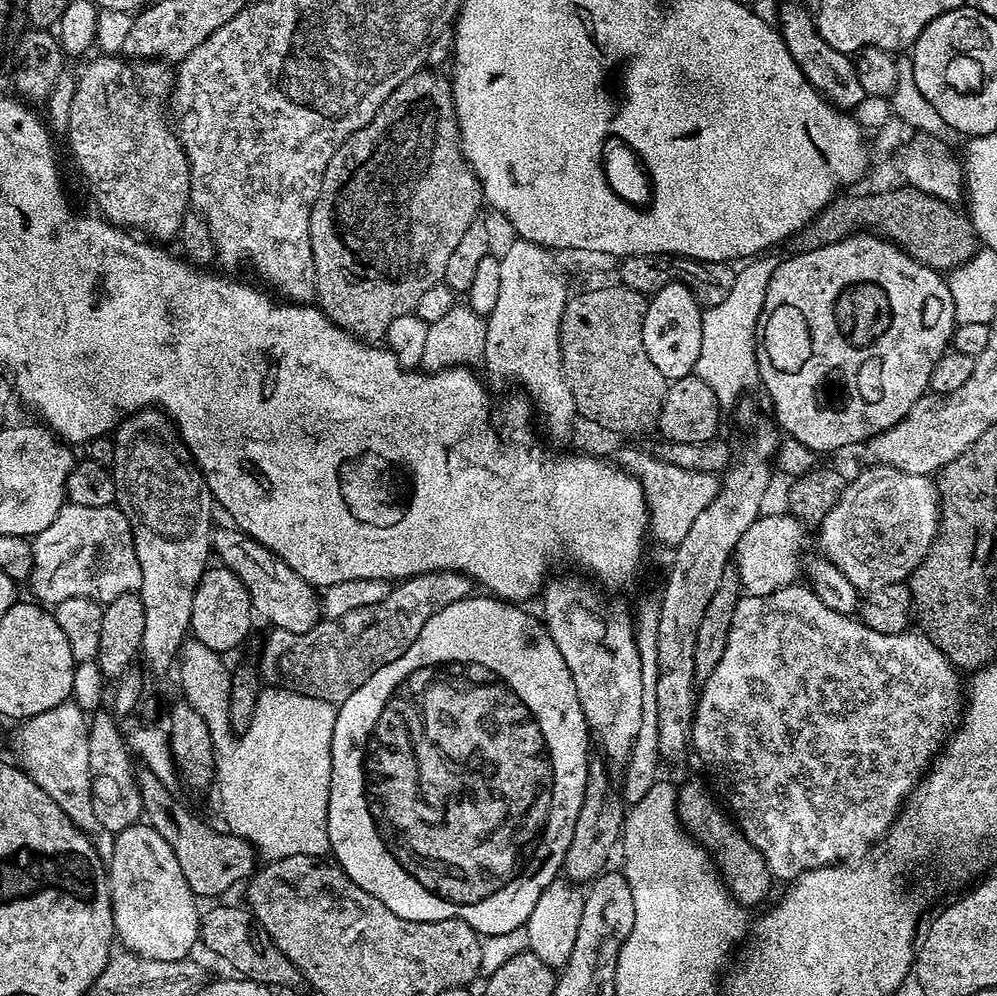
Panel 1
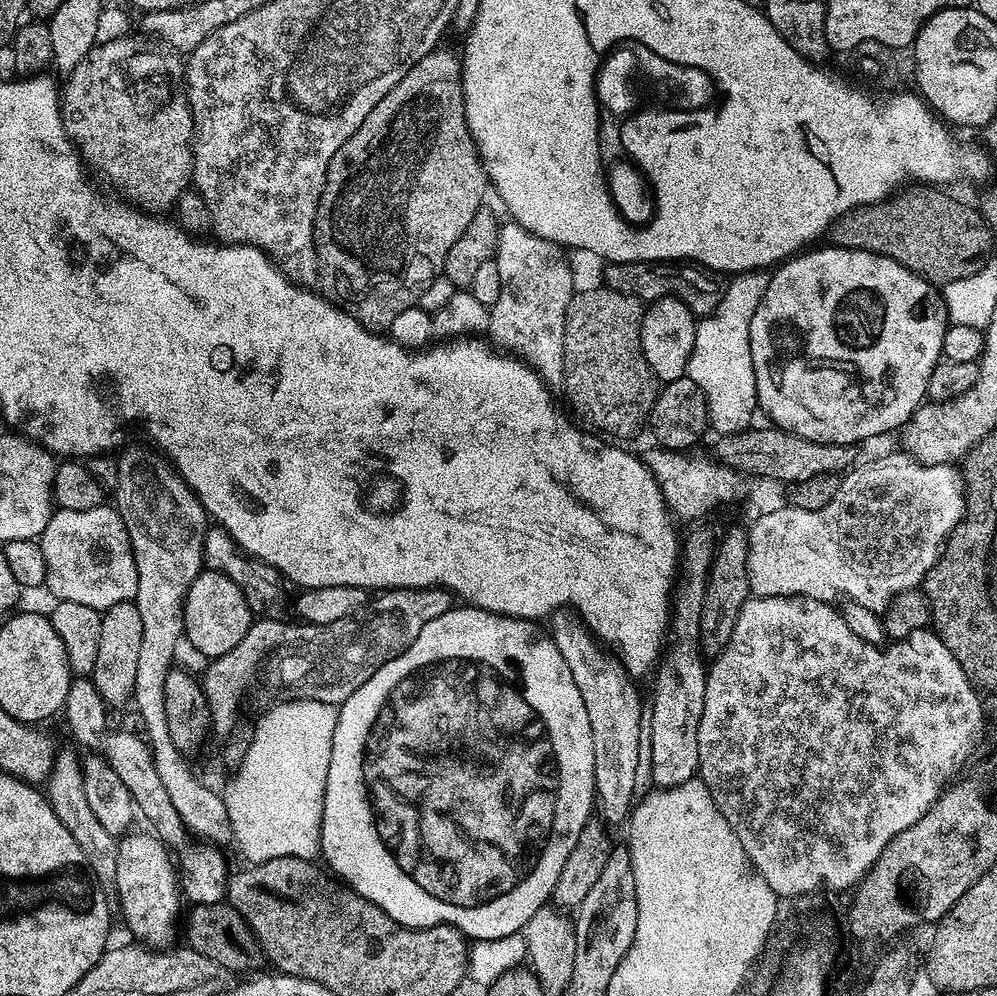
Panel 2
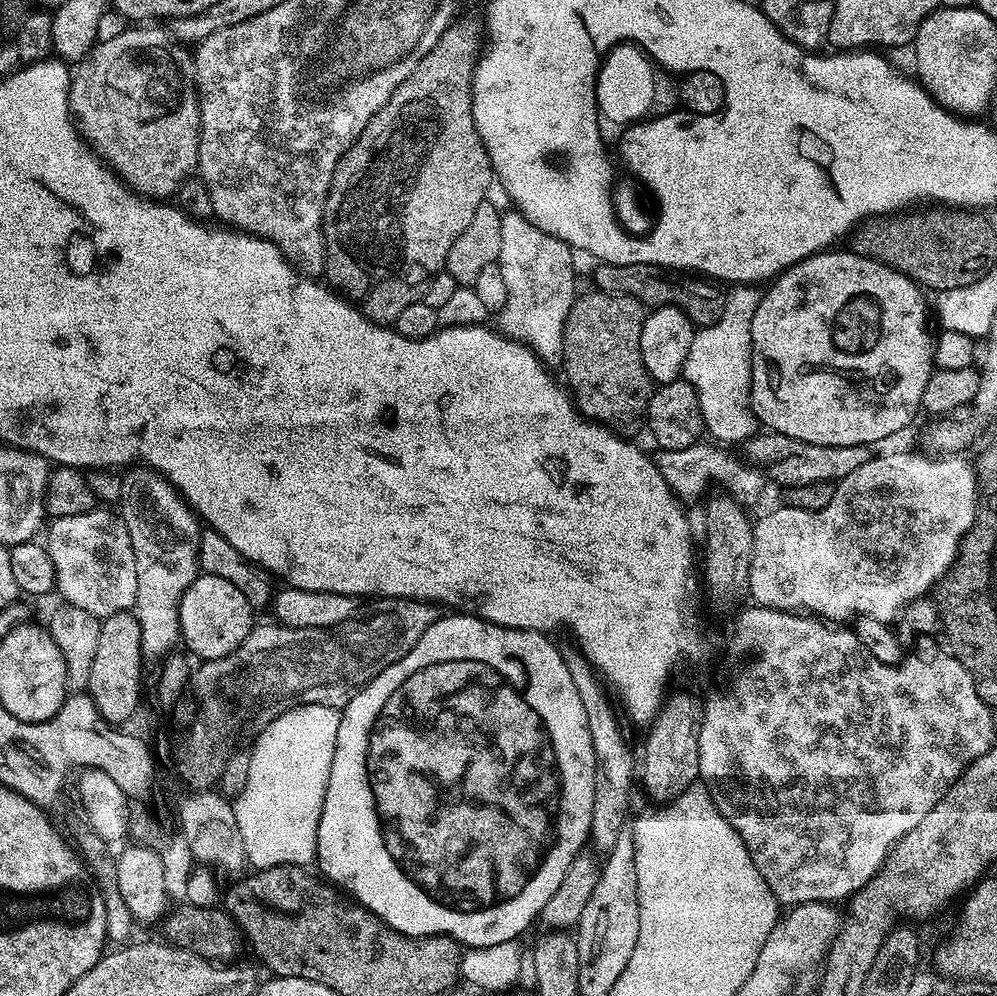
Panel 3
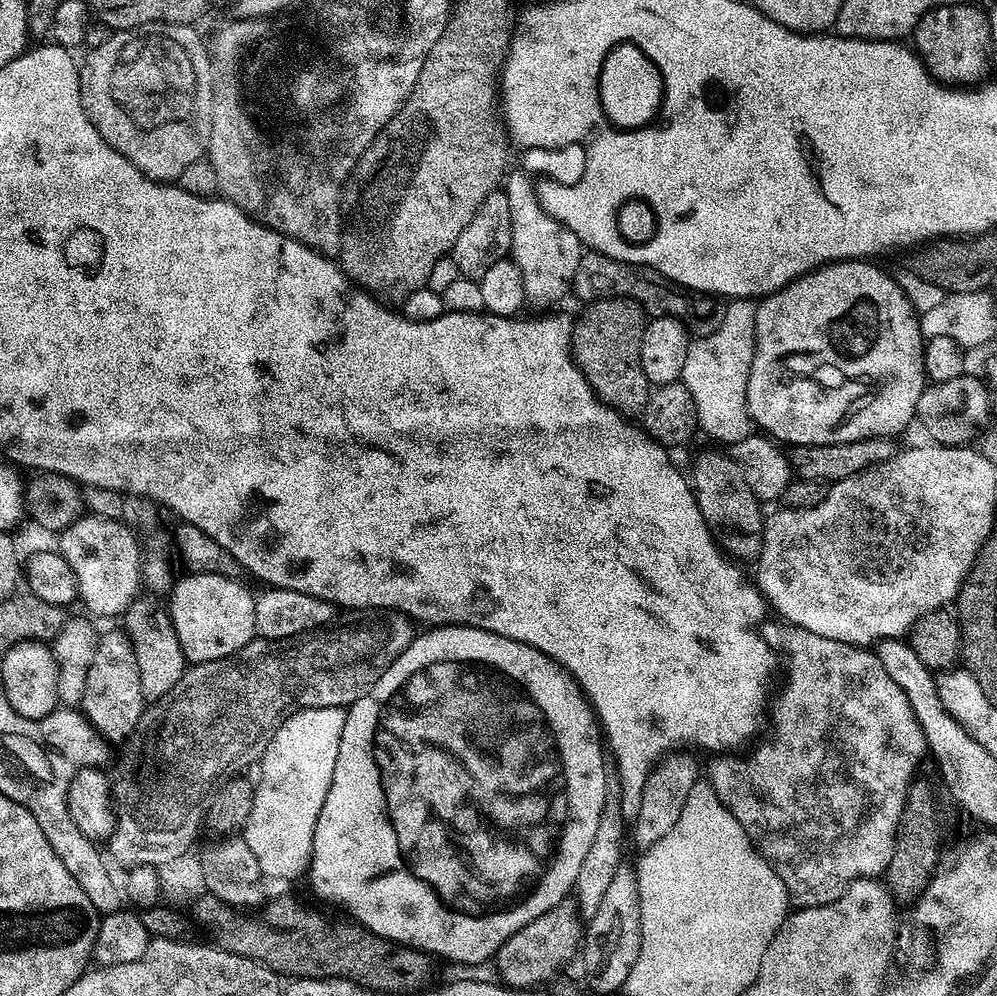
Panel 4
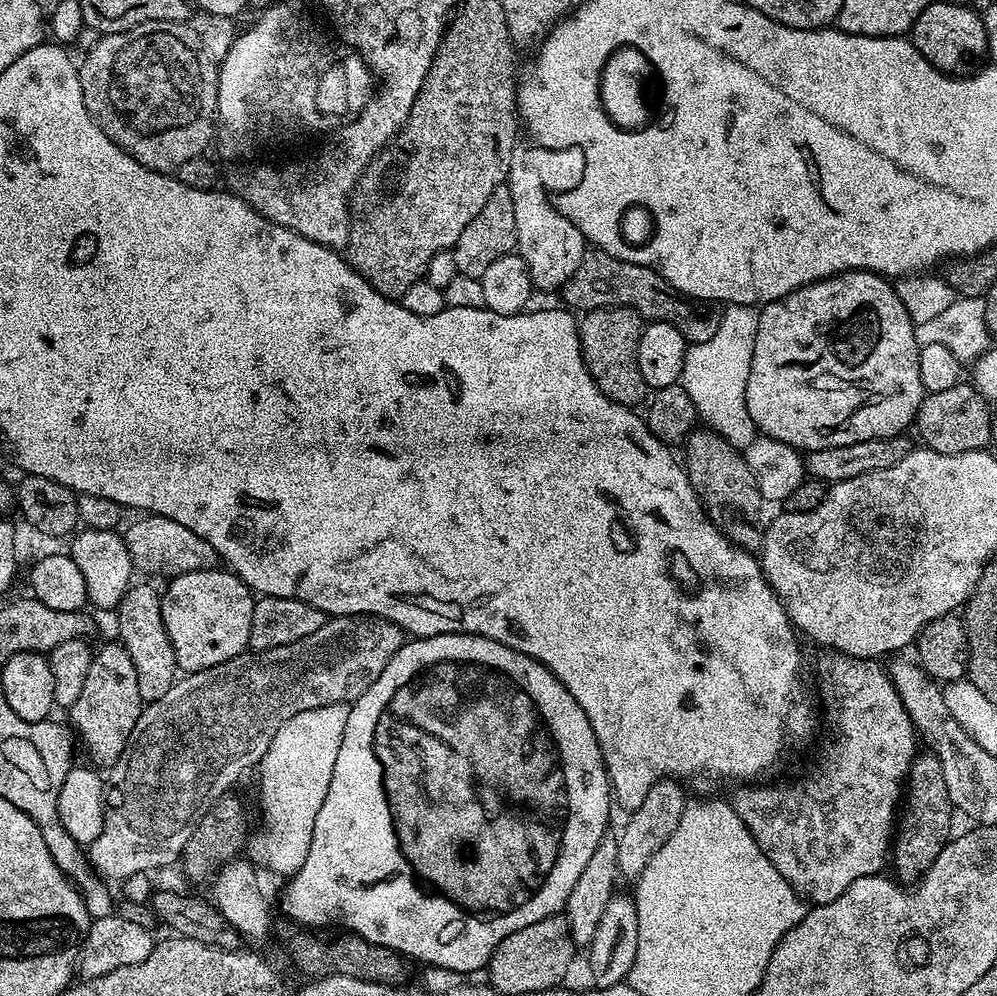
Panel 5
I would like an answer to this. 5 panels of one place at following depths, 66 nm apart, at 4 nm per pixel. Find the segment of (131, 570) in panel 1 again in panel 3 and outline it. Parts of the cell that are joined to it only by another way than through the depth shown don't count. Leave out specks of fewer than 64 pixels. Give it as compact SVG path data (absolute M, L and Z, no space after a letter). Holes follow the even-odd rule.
M93 510L86 514L74 514L70 518L58 518L47 525L46 547L56 570L56 588L69 604L78 610L87 610L101 618L110 614L135 609L138 594L138 569L134 566L134 546L130 546L130 534L124 521L112 510Z

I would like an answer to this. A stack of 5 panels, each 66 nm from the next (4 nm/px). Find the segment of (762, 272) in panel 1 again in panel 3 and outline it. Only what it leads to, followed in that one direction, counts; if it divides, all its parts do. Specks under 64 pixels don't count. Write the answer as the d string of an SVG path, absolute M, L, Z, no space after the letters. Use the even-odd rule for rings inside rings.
M735 285L727 293L726 306L723 308L722 318L714 326L697 329L690 342L690 354L686 354L683 379L687 380L697 393L703 427L715 437L715 441L745 443L758 430L758 421L752 412L752 339L750 327L753 325L754 310L758 308L761 291L753 285Z

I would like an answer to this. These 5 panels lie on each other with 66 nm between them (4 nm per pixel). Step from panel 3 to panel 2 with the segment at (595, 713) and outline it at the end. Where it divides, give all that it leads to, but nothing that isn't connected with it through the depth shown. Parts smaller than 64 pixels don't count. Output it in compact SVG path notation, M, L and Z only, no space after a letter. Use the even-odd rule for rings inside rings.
M560 610L551 617L550 623L552 641L558 646L562 658L566 658L570 674L574 674L578 694L582 694L582 702L586 705L586 718L590 718L590 738L594 738L595 811L605 825L623 825L634 807L632 791L638 788L635 775L642 729L640 696L635 692L624 665L619 659L607 660L604 657L605 649L584 627L579 616L568 610Z

